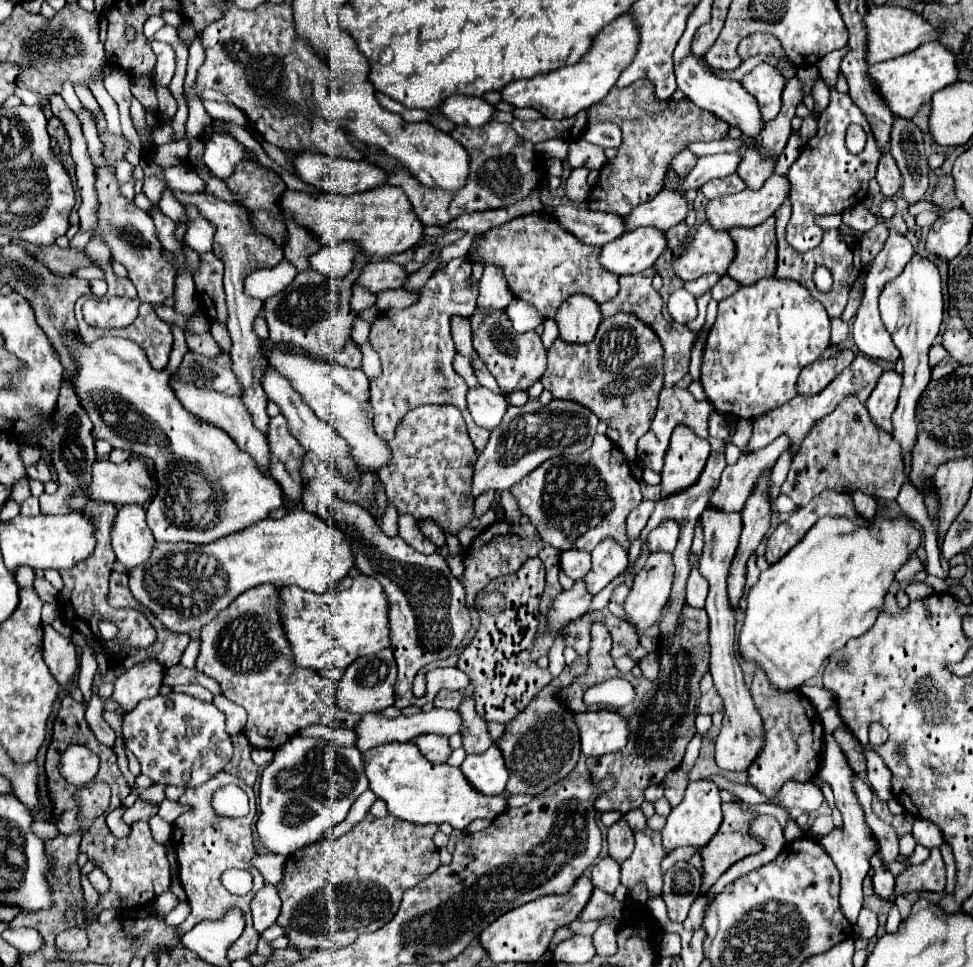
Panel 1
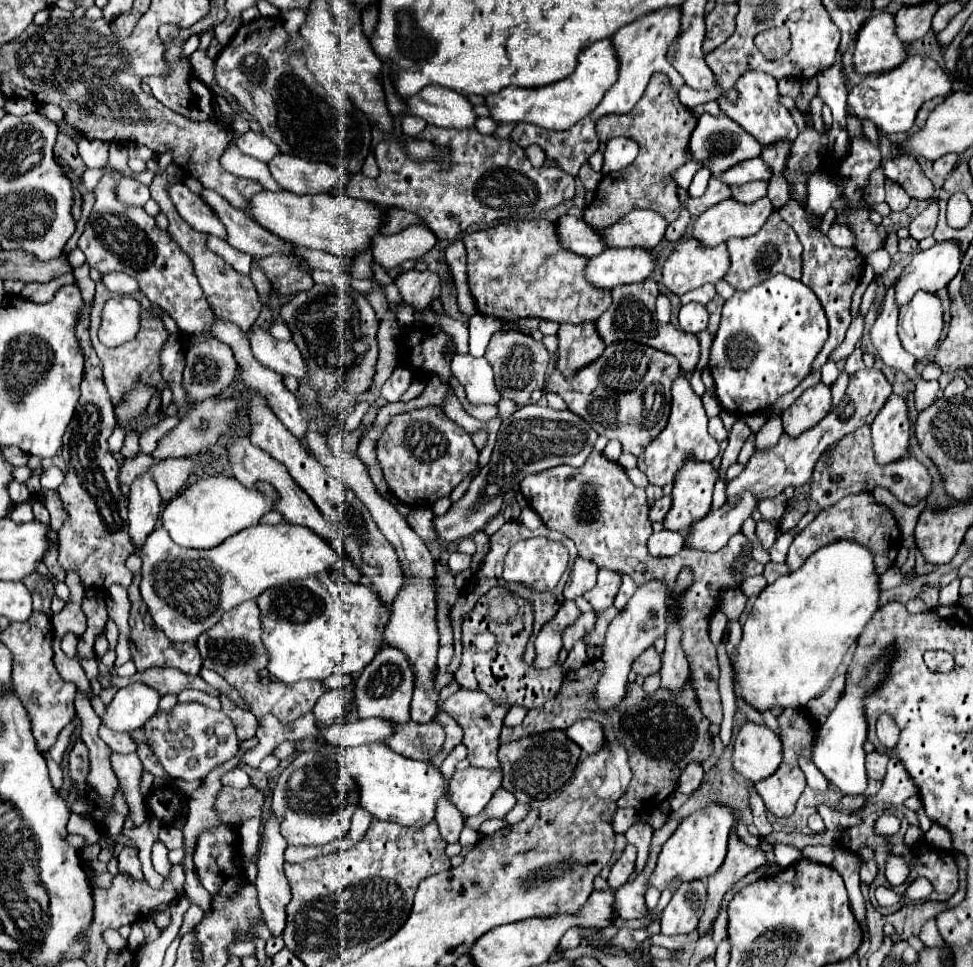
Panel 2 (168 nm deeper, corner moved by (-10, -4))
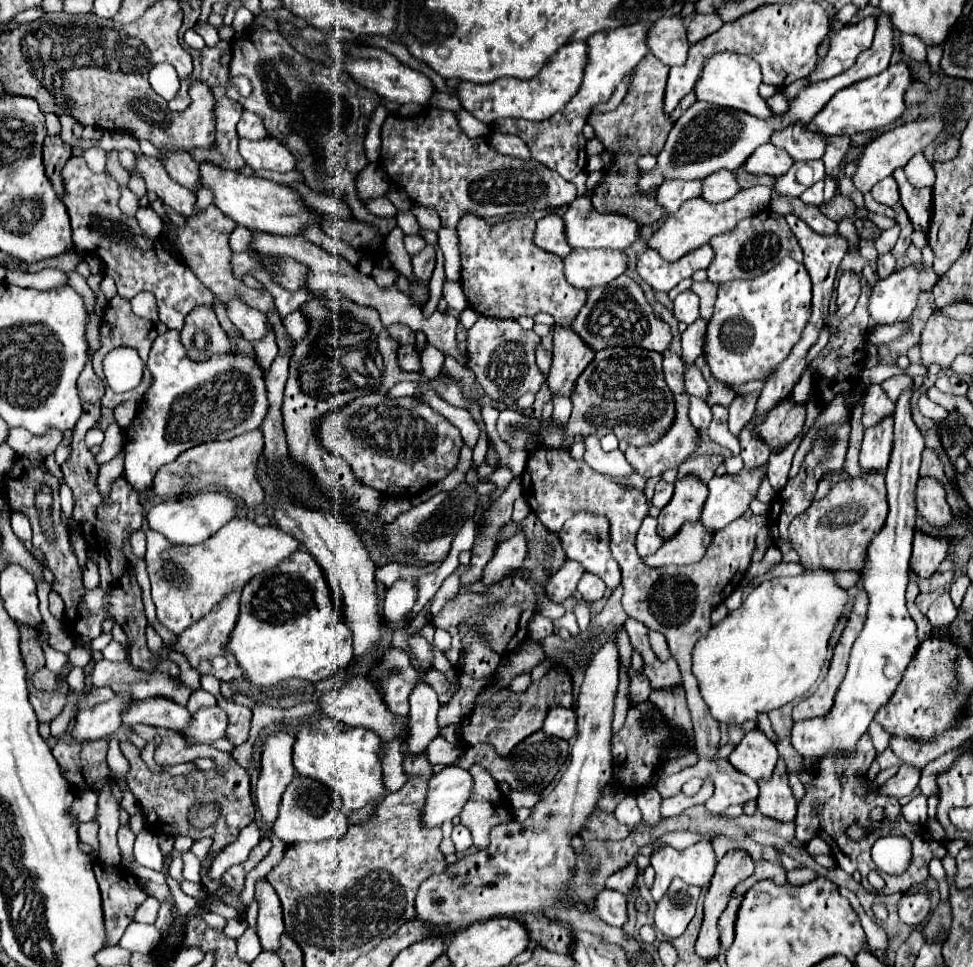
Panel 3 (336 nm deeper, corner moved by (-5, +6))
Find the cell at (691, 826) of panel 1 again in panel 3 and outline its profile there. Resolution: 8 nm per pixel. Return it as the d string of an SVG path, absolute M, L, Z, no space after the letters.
M700 841L686 847L684 851L664 847L652 853L652 867L656 871L656 877L650 893L654 901L660 901L674 877L680 877L688 885L708 885L716 867L716 857L712 851L712 843Z

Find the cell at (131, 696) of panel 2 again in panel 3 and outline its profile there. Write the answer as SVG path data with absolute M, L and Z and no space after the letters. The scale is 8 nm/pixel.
M120 693L106 703L100 703L92 709L78 711L74 727L70 729L70 735L80 743L108 737L122 725L120 717L126 711L126 705L130 703L130 699L132 699L130 695Z

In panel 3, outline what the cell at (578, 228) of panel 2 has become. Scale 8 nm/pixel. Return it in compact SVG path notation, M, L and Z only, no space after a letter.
M550 213L536 221L534 231L534 245L540 249L554 253L558 257L566 257L572 249L566 247L566 235L562 233L562 217L556 213Z

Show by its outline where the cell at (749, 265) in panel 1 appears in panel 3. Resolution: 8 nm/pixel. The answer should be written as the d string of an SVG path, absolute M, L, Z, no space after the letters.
M762 211L758 215L742 219L732 231L712 237L708 245L714 249L714 261L706 271L708 271L708 281L716 285L732 279L756 279L766 271L770 271L782 257L790 255L792 249L794 249L794 259L802 263L802 249L794 233L790 233L790 227L782 217L774 217L770 215L770 211Z

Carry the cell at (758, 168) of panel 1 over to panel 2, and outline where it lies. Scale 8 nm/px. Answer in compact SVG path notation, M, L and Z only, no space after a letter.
M751 181L741 187L731 187L733 189L733 199L741 203L753 203L761 197L767 195L767 181Z

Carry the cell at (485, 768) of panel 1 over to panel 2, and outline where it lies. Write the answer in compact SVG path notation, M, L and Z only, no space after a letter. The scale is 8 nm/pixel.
M467 767L463 771L455 771L449 783L451 801L461 811L463 817L471 817L483 811L493 793L503 783L503 771L483 769L483 767Z

